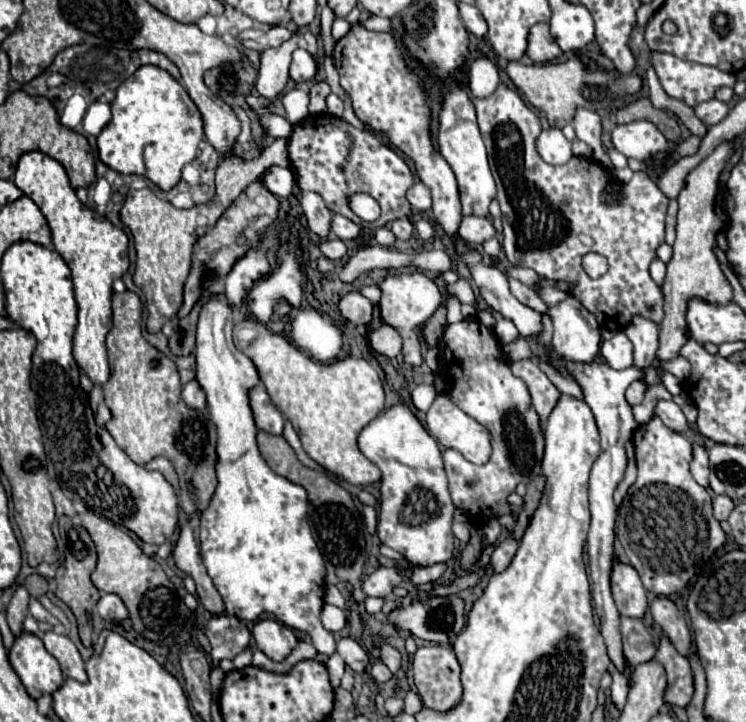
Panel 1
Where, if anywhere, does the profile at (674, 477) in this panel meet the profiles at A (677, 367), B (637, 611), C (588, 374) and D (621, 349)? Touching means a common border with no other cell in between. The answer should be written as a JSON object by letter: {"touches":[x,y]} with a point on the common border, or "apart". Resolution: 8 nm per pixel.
{"A":"apart","B":{"touches":[640,578]},"C":{"touches":[615,522]},"D":"apart"}

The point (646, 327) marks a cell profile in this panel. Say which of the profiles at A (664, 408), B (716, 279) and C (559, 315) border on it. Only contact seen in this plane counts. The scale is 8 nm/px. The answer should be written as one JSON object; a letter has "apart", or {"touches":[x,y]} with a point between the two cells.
{"A":"apart","B":{"touches":[658,343]},"C":"apart"}

